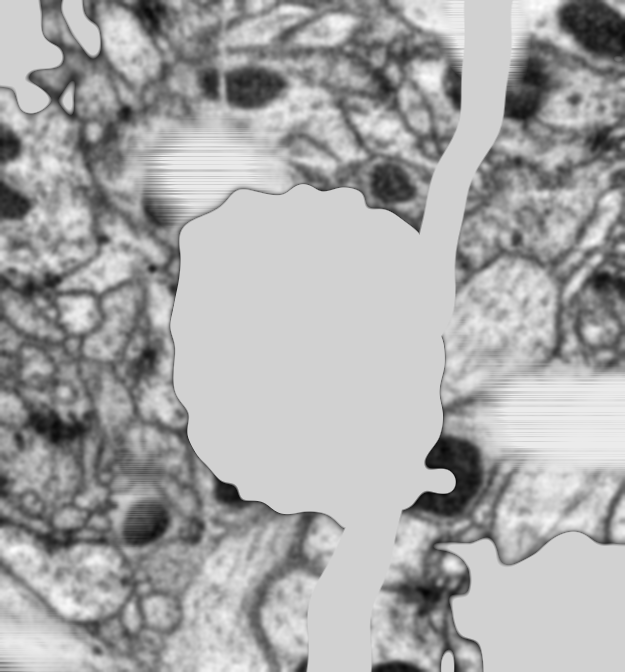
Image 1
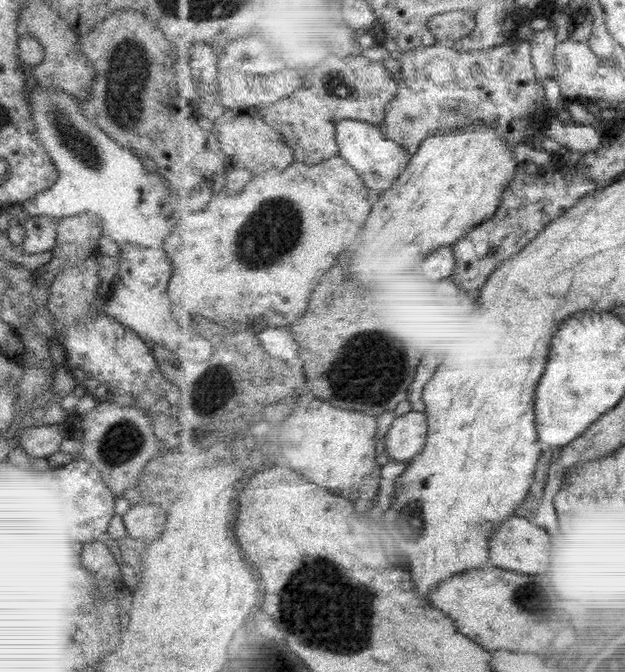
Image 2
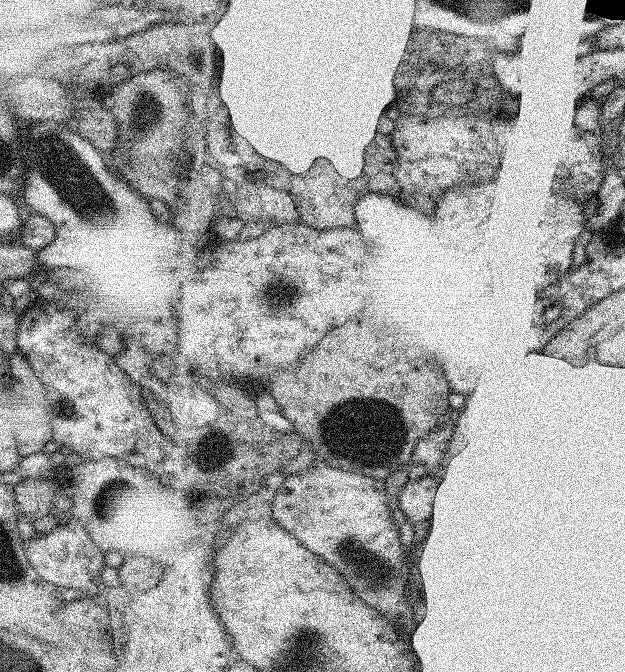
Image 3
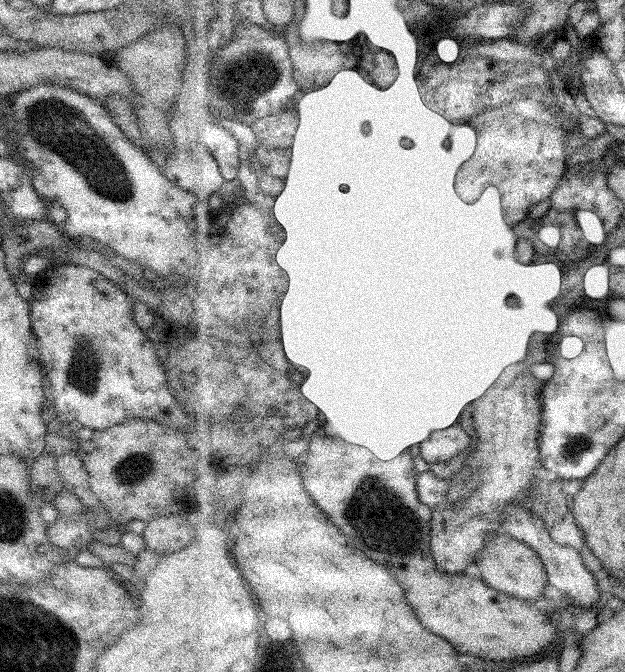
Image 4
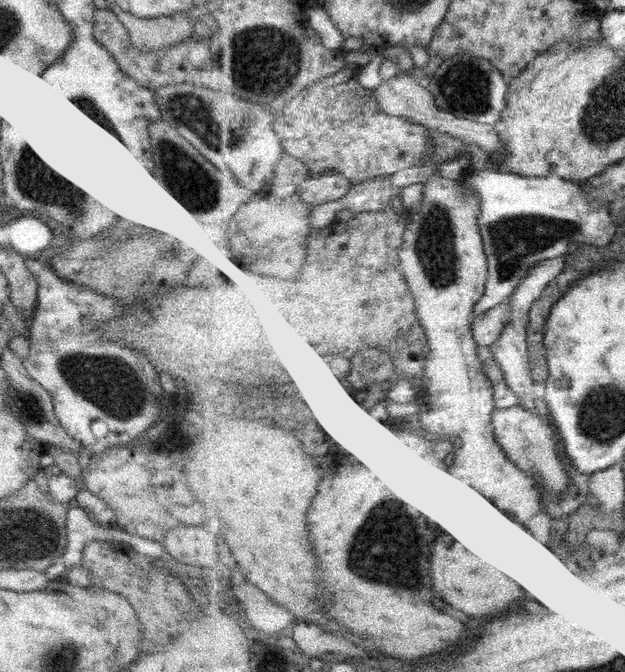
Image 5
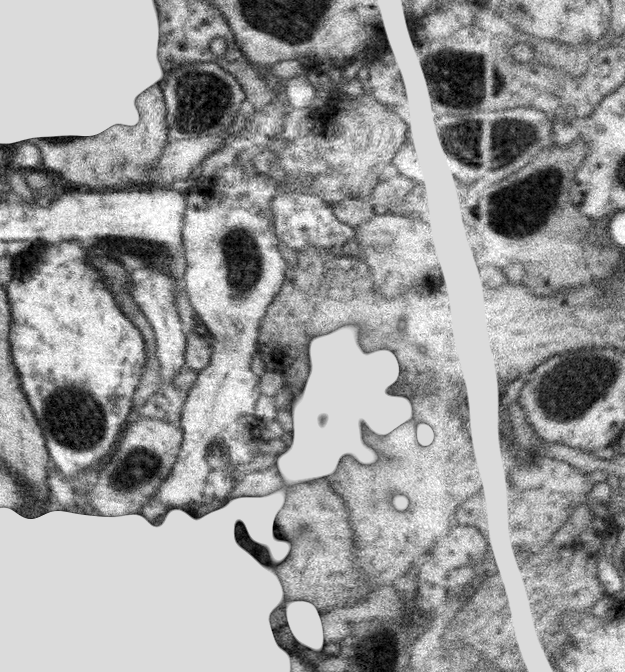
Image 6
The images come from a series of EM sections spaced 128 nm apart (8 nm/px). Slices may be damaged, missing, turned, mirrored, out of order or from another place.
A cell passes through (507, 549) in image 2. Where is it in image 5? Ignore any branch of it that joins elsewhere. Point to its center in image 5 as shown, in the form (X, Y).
(472, 580)

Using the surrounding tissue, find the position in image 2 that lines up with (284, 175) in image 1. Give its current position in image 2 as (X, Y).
(243, 84)

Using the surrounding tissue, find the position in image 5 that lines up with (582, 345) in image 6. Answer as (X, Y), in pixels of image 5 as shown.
(97, 346)

